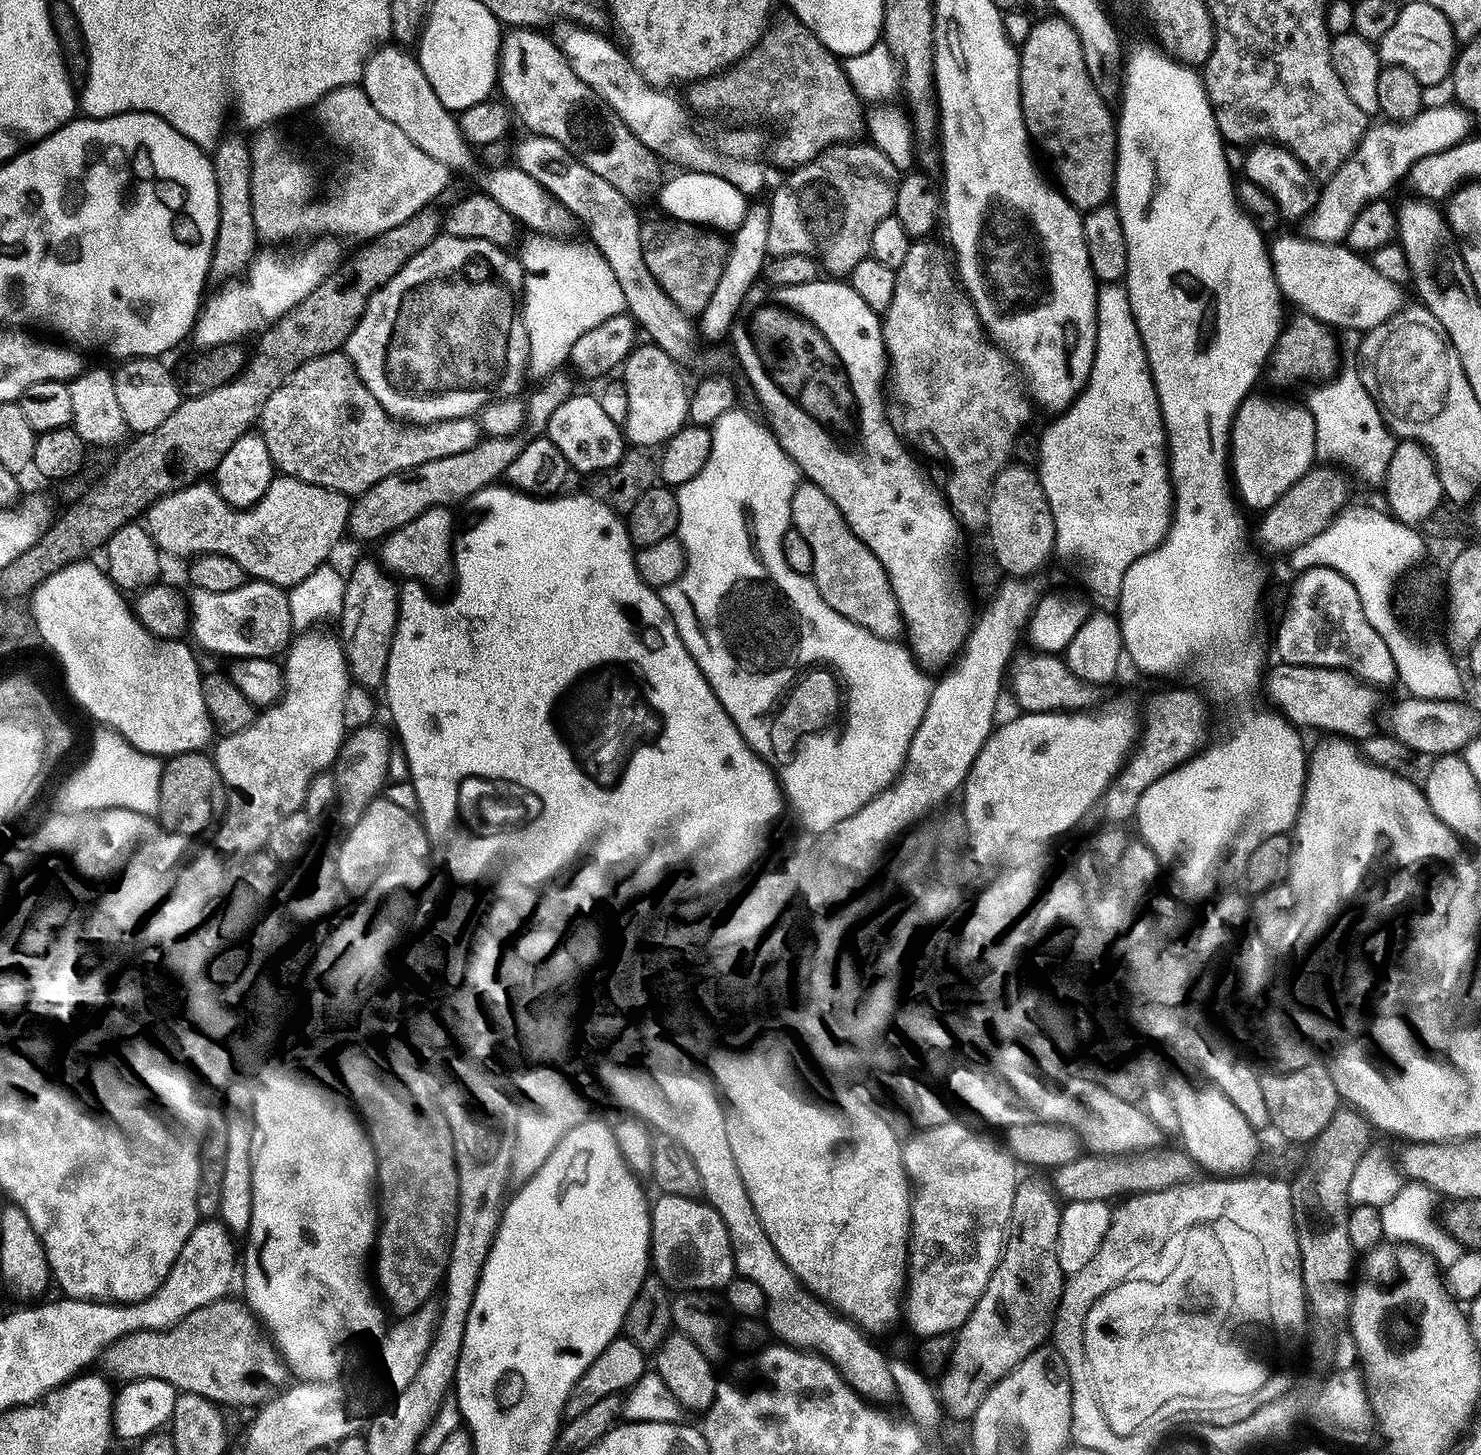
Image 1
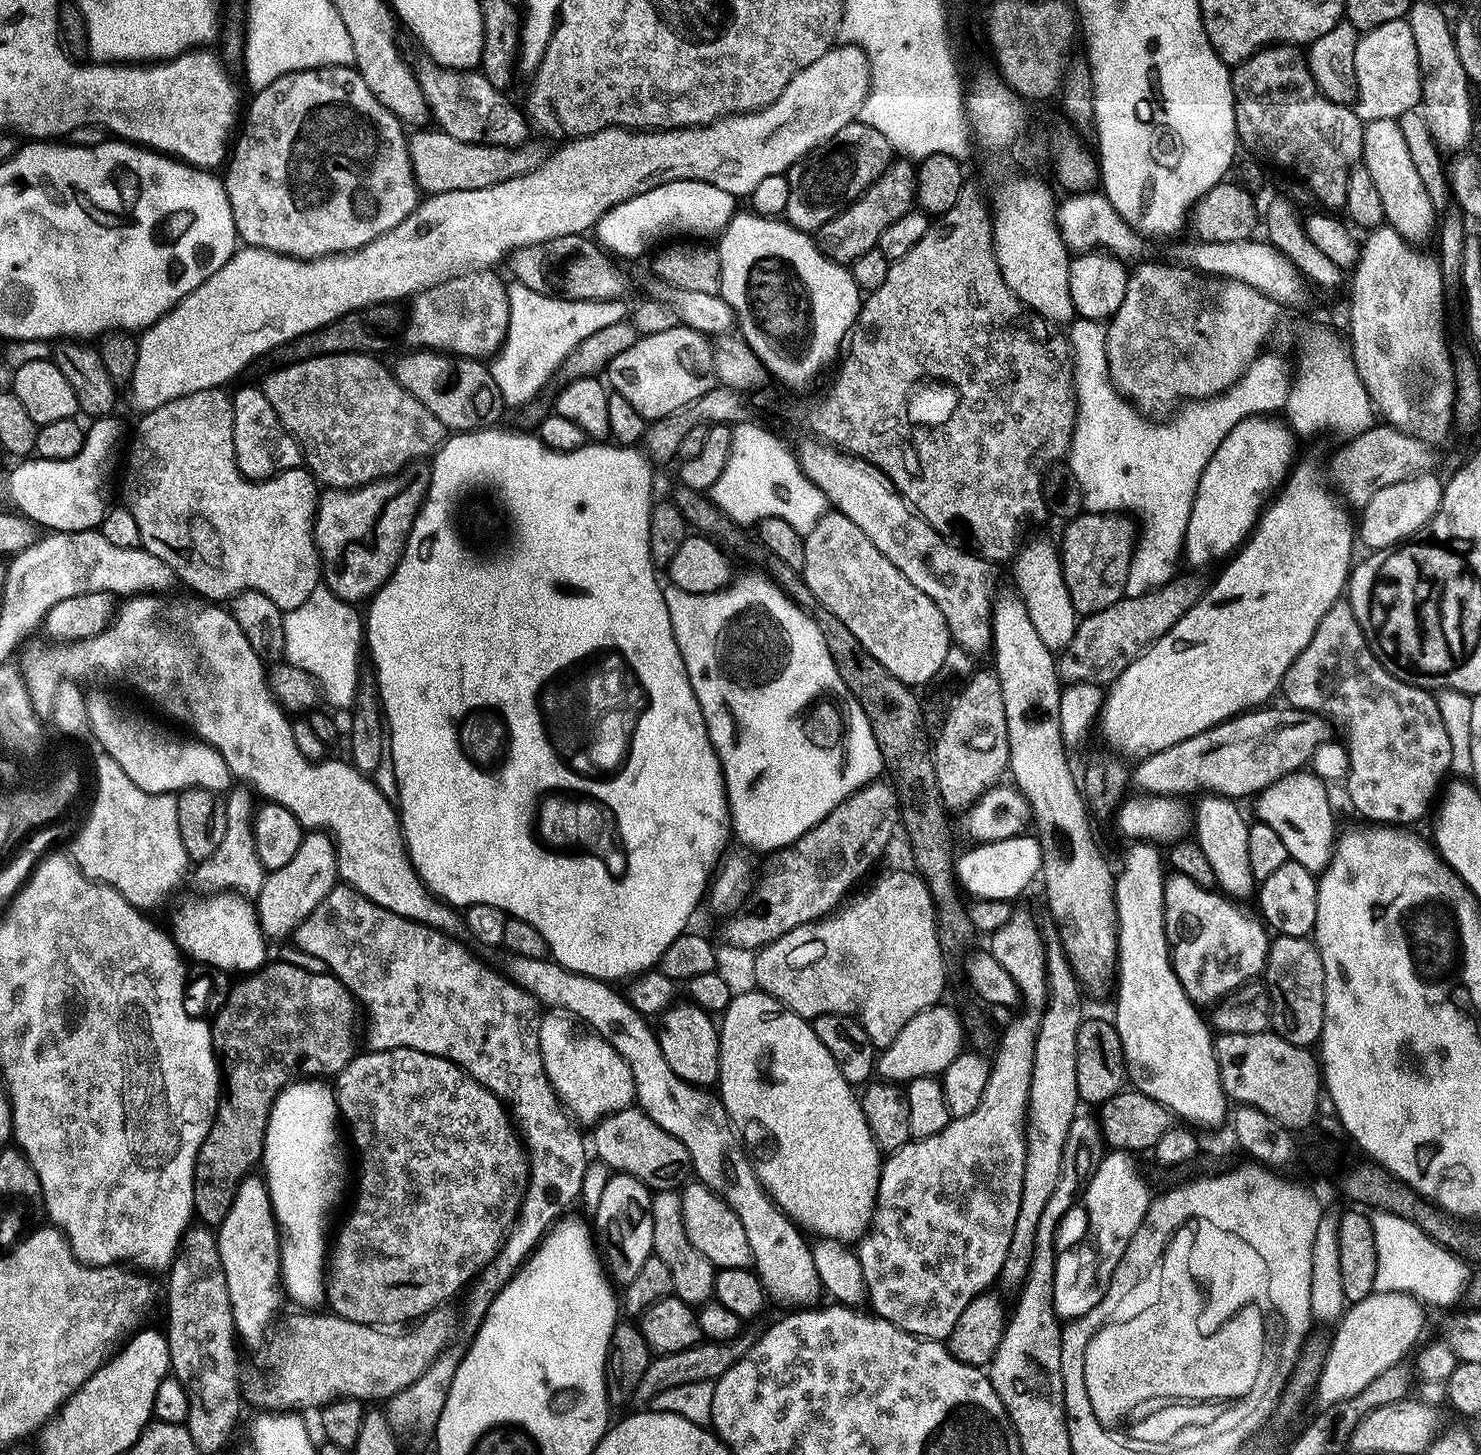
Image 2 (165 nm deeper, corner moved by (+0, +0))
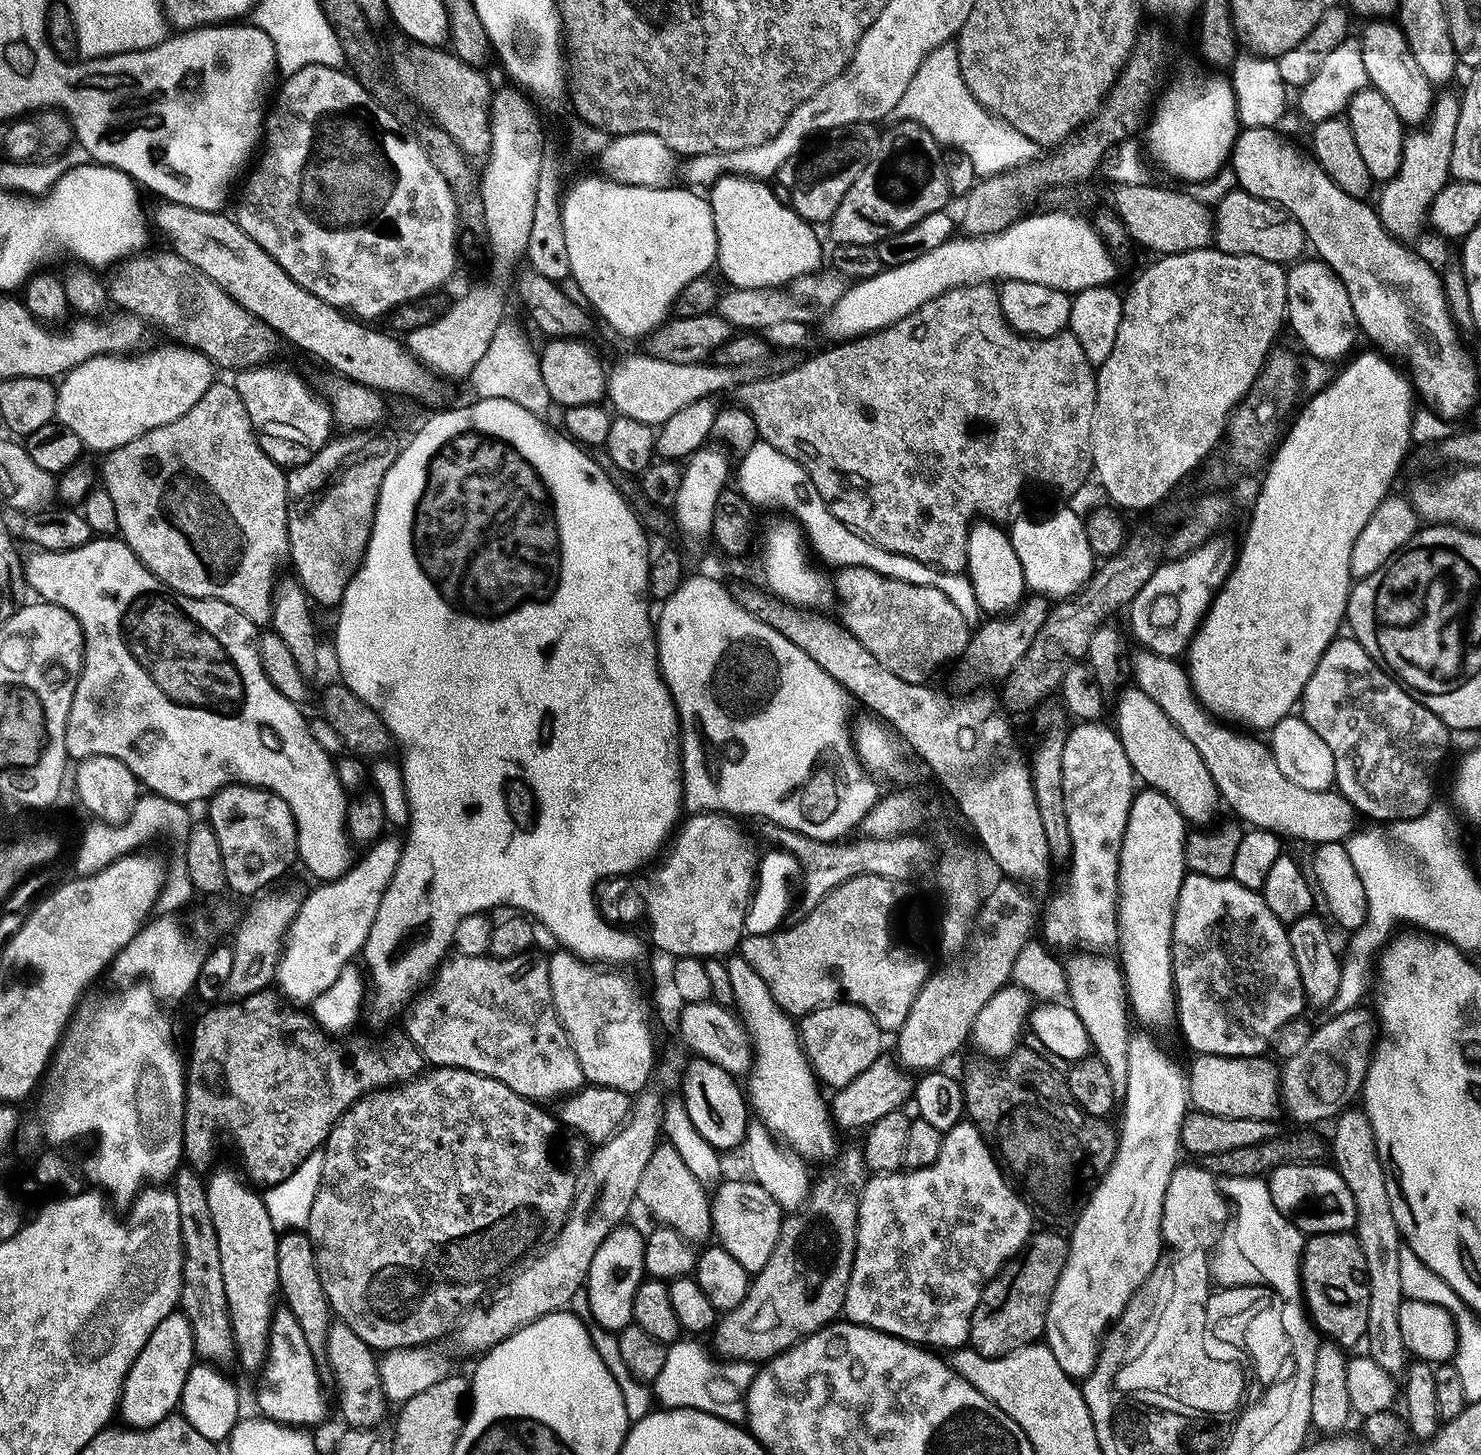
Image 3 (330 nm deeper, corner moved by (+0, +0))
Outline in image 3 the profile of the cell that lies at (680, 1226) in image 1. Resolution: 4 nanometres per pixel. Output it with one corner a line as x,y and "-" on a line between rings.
751,1178
745,1180
729,1180
716,1185
711,1193
712,1231
719,1247
724,1248
750,1274
758,1273
766,1262
770,1262
770,1254
774,1254
774,1246
780,1241
780,1222
782,1210
766,1190

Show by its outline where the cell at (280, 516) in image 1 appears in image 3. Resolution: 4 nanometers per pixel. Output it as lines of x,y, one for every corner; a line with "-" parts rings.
213,382
182,418
134,438
103,460
102,487
114,502
119,535
151,572
159,574
165,586
195,600
226,602
258,626
271,621
272,597
278,587
276,571
290,556
288,477
258,446
235,383

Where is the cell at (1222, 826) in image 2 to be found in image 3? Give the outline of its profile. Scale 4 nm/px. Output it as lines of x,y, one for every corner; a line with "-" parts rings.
1128,687
1119,693
1114,731
1122,742
1122,750
1126,750
1133,773
1139,779
1141,776
1149,789
1164,792
1189,825
1211,825
1217,819
1216,807
1221,807
1222,801
1214,778
1210,778
1210,770
1206,770
1206,762
1202,762
1202,754
1198,754
1194,742
1166,718
1158,702
1150,699
1142,689

